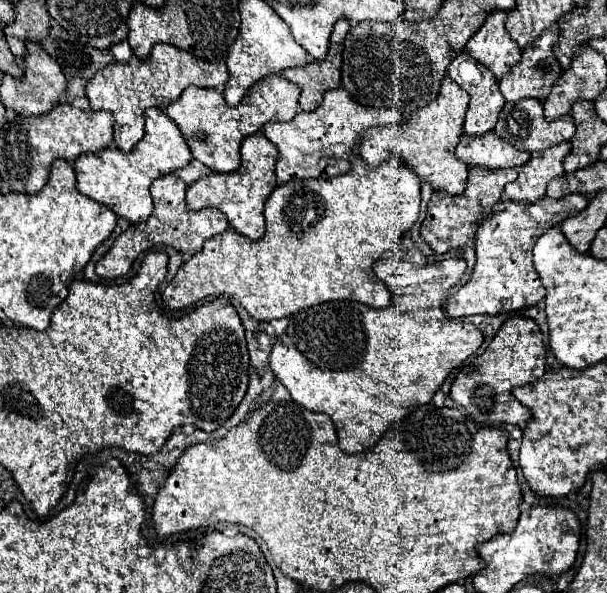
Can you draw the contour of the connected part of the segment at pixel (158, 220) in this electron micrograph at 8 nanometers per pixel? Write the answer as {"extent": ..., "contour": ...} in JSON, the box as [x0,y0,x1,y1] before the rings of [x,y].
{"extent":[96,173,228,279],"contour":[[[174,173],[160,177],[152,183],[152,199],[154,199],[154,213],[150,215],[150,219],[144,223],[138,223],[138,225],[130,225],[130,229],[124,231],[114,241],[110,251],[96,263],[96,273],[102,279],[124,277],[140,255],[146,255],[156,247],[172,247],[182,255],[200,253],[204,241],[212,239],[214,235],[224,233],[228,229],[228,221],[218,209],[202,209],[202,211],[186,209],[184,181],[180,177],[176,177]]]}

